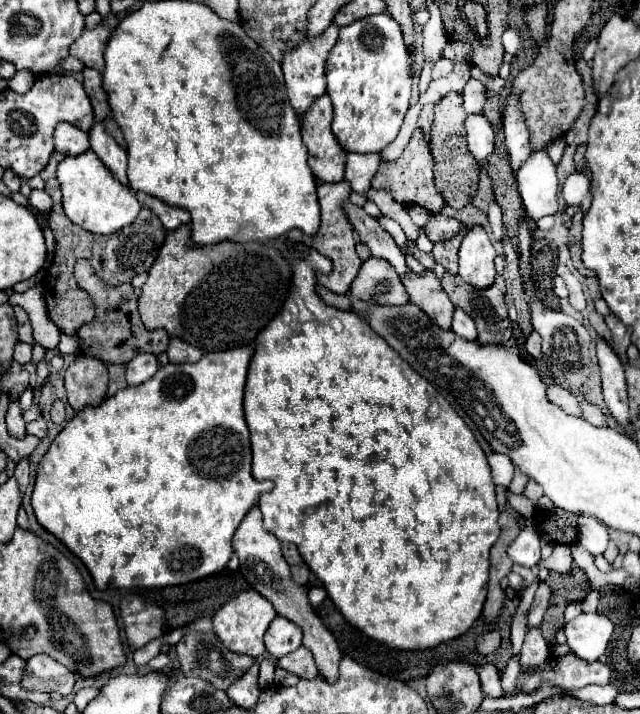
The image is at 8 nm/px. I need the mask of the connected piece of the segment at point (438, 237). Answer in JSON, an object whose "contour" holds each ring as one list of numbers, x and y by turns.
{"contour":[[433,214,425,226,425,232,433,244,447,242,461,232,461,222,443,214]]}

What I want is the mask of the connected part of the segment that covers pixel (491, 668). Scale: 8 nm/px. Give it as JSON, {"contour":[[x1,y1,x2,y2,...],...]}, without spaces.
{"contour":[[487,662,483,666,477,668,479,670,479,678,481,678,481,688,485,694,493,696,493,698,499,698,499,692,501,692,501,682,499,682,499,670,495,668,495,664]]}

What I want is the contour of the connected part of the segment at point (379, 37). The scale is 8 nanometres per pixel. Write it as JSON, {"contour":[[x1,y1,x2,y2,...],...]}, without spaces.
{"contour":[[375,14,353,22,339,30,339,38,327,58,327,94,333,100,333,134,345,152,381,152,389,146,409,110,411,86,413,86,413,56,403,42,399,24,389,14]]}

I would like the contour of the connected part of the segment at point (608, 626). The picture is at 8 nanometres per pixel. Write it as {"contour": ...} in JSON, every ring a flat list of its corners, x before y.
{"contour":[[581,613,563,626,567,646,583,660,599,660,613,634,613,622,598,613]]}

